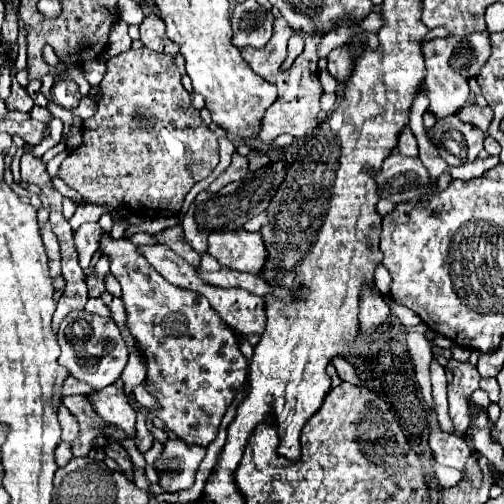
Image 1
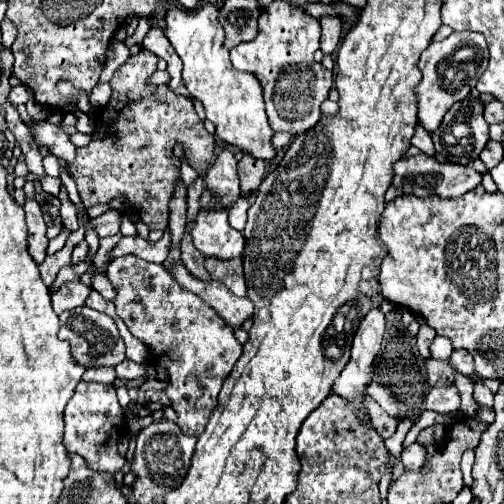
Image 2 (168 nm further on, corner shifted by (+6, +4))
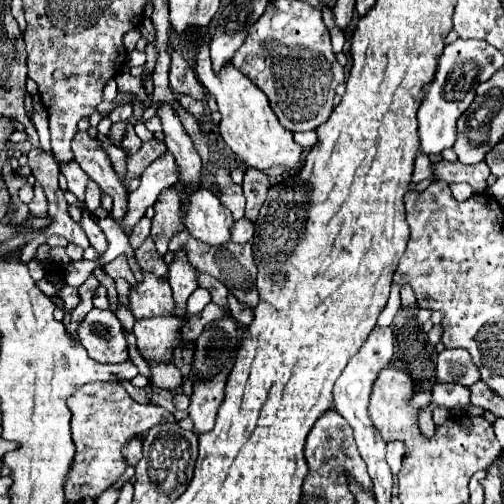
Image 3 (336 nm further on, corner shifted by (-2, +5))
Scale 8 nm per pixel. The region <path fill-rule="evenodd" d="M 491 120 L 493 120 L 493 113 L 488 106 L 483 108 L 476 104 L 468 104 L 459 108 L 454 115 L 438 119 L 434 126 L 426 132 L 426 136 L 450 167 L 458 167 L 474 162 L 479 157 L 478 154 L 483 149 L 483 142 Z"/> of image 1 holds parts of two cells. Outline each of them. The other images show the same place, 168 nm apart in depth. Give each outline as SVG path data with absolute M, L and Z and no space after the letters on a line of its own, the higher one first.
M476 104L464 105L462 108L459 108L457 112L454 112L454 115L462 120L462 122L474 124L477 128L487 133L487 128L489 128L491 120L493 120L492 110L486 107L480 107Z
M450 115L438 121L426 132L426 136L443 160L450 167L474 162L483 149L484 131L474 124L462 122L457 116Z

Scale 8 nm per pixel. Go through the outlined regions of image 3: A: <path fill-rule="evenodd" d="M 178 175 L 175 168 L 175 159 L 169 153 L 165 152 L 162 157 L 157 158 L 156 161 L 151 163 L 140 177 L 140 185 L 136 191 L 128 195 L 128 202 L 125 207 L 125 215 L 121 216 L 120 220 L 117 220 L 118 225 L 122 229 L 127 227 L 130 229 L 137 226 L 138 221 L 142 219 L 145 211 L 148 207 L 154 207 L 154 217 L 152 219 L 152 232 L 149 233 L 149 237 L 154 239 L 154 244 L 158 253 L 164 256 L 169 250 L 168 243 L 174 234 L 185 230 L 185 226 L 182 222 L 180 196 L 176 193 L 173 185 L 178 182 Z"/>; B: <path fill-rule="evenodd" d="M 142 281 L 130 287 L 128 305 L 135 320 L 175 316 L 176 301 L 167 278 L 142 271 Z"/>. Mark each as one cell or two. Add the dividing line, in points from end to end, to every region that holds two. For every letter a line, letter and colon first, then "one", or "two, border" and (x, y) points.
A: two, border (172, 186), (165, 187), (159, 193), (153, 206)
B: one

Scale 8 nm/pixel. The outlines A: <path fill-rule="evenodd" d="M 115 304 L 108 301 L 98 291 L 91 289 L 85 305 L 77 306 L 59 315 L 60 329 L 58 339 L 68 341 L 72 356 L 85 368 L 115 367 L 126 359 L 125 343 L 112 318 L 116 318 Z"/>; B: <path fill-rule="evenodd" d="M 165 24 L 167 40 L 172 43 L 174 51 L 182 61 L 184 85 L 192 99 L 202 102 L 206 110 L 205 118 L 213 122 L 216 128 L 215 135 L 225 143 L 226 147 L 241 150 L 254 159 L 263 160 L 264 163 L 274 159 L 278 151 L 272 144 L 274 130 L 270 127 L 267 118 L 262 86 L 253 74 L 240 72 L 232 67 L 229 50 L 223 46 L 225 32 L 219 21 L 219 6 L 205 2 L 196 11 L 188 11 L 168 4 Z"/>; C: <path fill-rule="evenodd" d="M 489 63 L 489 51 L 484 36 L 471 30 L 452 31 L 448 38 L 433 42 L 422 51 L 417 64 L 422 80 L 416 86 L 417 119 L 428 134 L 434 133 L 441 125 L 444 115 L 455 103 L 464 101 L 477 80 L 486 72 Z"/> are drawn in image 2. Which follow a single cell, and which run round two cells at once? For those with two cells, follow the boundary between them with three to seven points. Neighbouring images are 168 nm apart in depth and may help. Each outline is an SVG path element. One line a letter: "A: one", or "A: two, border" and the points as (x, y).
A: two, border (85, 305), (99, 311), (112, 317)
B: one
C: one

